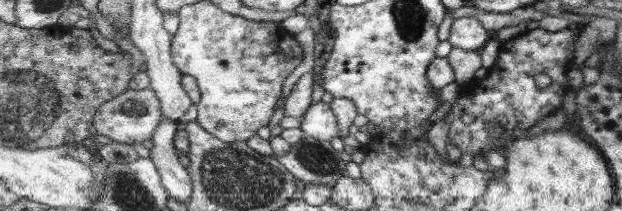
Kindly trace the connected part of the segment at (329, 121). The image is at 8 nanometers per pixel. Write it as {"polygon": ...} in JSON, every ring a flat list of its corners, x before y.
{"polygon":[[323,102,313,104,308,109,303,118,301,129,316,140,330,141,337,136,342,136,337,116,333,114,331,106]]}

